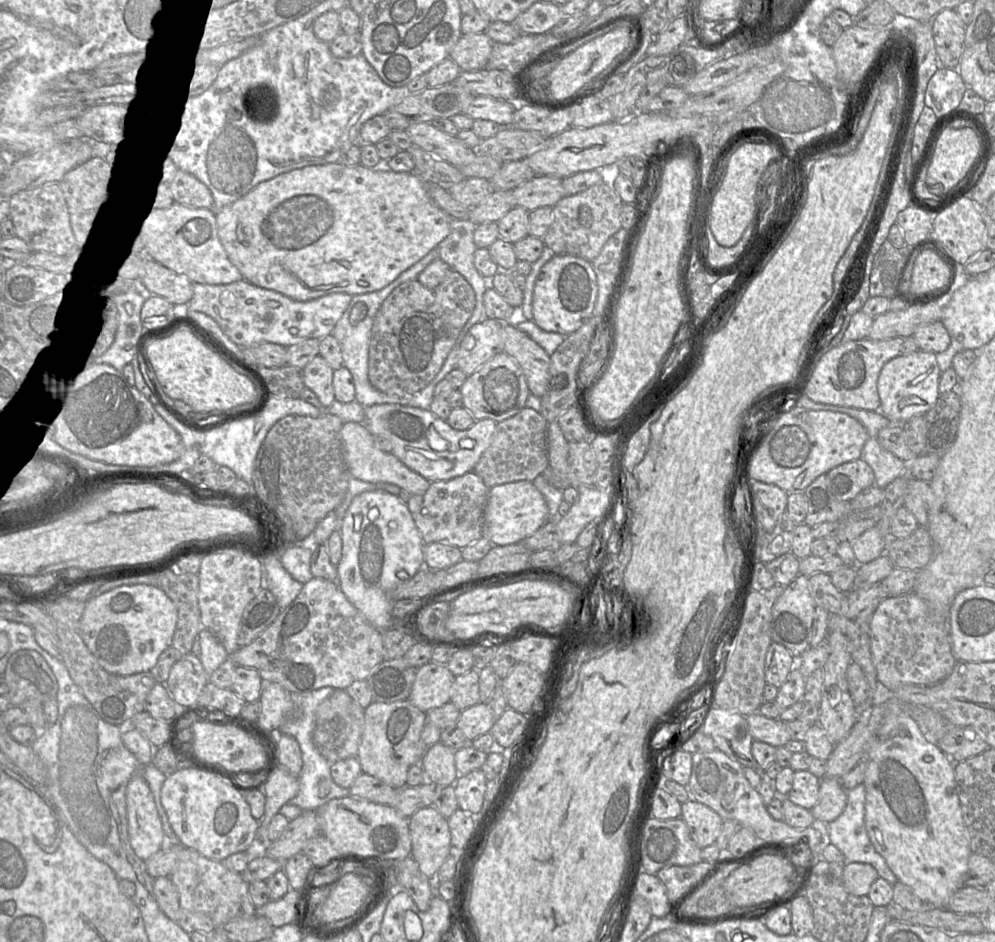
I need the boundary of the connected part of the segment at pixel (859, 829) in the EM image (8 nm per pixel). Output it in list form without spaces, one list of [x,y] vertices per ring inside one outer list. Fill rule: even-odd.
[[[859,784],[847,790],[847,804],[842,814],[834,821],[828,823],[828,835],[831,844],[836,846],[845,856],[845,863],[867,863],[872,865],[879,876],[894,886],[898,878],[887,865],[885,859],[875,850],[865,826],[865,797],[864,784]]]

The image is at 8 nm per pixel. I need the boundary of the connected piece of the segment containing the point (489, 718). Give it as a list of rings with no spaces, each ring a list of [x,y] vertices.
[[[480,702],[461,711],[456,727],[468,740],[472,741],[476,737],[490,732],[497,719],[488,705]]]

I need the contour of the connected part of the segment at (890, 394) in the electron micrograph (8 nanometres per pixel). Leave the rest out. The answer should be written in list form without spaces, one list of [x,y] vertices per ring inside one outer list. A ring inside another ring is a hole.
[[[918,350],[909,355],[899,355],[882,367],[877,389],[881,401],[880,412],[891,423],[903,423],[914,416],[925,415],[936,403],[939,392],[939,380],[941,371],[936,360],[935,353]],[[928,370],[927,377],[913,385],[913,380]]]

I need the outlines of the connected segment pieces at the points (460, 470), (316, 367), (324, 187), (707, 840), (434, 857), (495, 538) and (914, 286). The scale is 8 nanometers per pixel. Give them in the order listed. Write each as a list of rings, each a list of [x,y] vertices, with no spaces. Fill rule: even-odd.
[[[375,404],[364,408],[362,424],[372,435],[381,435],[392,443],[392,454],[404,465],[430,482],[447,481],[474,470],[480,457],[489,447],[497,422],[492,419],[476,420],[466,430],[455,430],[447,421],[434,415],[429,409],[400,404]],[[430,430],[437,431],[449,441],[449,449],[434,451],[427,439]]]
[[[320,355],[314,357],[302,369],[302,379],[305,387],[316,394],[323,408],[328,408],[335,400],[333,373],[333,368]]]
[[[337,162],[309,165],[279,174],[270,180],[259,183],[240,199],[214,212],[218,238],[229,260],[238,268],[243,279],[258,287],[279,292],[296,301],[313,300],[332,293],[347,293],[353,296],[383,289],[432,249],[438,247],[439,243],[449,235],[450,219],[452,219],[434,203],[428,194],[427,183],[414,172],[394,172],[385,168],[384,164],[380,167],[366,167],[361,163],[346,166]]]
[[[695,800],[682,803],[681,811],[681,818],[688,827],[690,837],[699,848],[705,848],[716,842],[724,822],[719,814]]]
[[[433,806],[418,809],[408,819],[411,856],[421,872],[436,877],[440,866],[449,856],[451,835],[448,819]]]
[[[515,481],[493,486],[489,490],[484,512],[484,536],[492,545],[505,546],[521,542],[549,520],[549,509],[542,493],[530,481]]]
[[[923,251],[914,261],[907,294],[910,298],[929,296],[942,287],[949,276],[947,265],[932,251]]]

